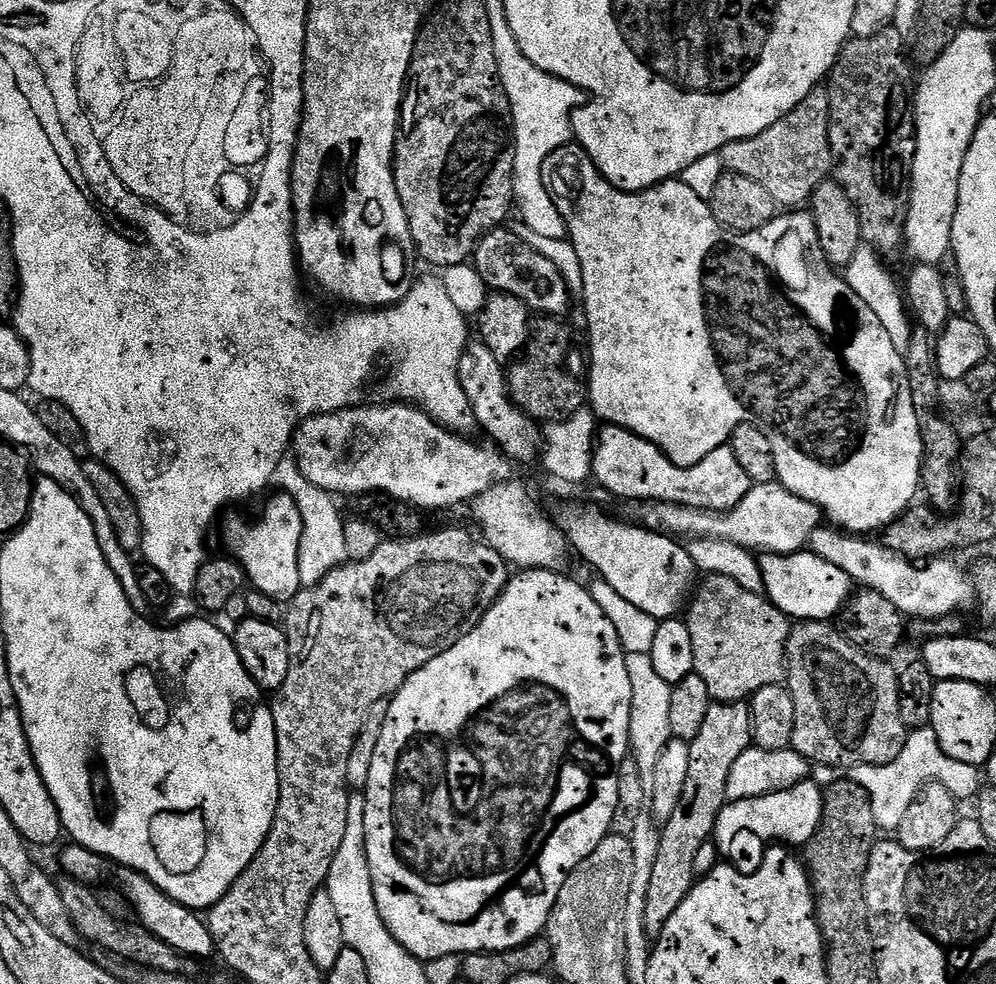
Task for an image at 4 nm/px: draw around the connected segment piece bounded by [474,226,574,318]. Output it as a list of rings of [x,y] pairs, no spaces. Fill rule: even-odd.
[[[501,226],[487,232],[476,244],[474,253],[474,266],[478,274],[482,274],[482,282],[488,284],[493,293],[505,292],[522,302],[533,313],[544,318],[564,318],[567,317],[568,307],[574,303],[574,297],[568,290],[566,282],[554,262],[538,250],[529,246],[519,231],[511,232],[508,226]]]

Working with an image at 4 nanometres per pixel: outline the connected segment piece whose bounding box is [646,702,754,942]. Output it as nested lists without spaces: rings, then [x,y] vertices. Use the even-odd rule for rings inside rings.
[[[713,702],[706,714],[706,722],[702,722],[702,730],[698,730],[698,738],[690,741],[690,770],[686,773],[686,786],[682,790],[682,802],[678,802],[678,810],[670,814],[670,818],[660,828],[660,841],[658,842],[658,858],[655,859],[654,871],[651,873],[650,890],[647,893],[646,905],[646,934],[654,942],[662,934],[666,922],[670,922],[674,910],[682,906],[686,894],[690,894],[692,885],[698,877],[695,874],[695,859],[698,850],[704,843],[713,839],[718,814],[724,809],[728,800],[726,794],[726,781],[730,779],[730,770],[738,757],[748,748],[753,747],[752,714],[747,703],[718,704]]]

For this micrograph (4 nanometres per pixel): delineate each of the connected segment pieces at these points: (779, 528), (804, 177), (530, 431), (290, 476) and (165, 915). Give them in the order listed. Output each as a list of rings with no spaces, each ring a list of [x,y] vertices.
[[[779,482],[775,484],[753,484],[751,490],[734,506],[731,512],[703,512],[700,508],[687,508],[681,504],[653,503],[644,512],[643,527],[653,532],[665,534],[678,534],[688,536],[692,540],[728,540],[740,547],[751,550],[753,553],[775,554],[777,556],[788,556],[791,552],[799,552],[808,543],[811,534],[816,528],[821,527],[822,513],[818,506],[790,494],[790,490],[783,488]]]
[[[817,86],[774,126],[762,130],[754,138],[730,142],[719,151],[725,172],[742,174],[750,182],[758,182],[781,209],[796,210],[811,201],[814,190],[833,175],[830,146],[830,98],[828,89]]]
[[[472,342],[465,348],[460,359],[460,385],[470,402],[479,431],[484,431],[489,436],[487,439],[499,451],[517,465],[532,464],[535,460],[537,463],[541,459],[541,429],[537,421],[531,420],[523,408],[512,401],[508,394],[505,365],[498,358],[494,358],[494,354],[490,354],[484,344]]]
[[[289,454],[278,462],[278,470],[272,476],[272,484],[281,493],[290,495],[302,514],[302,542],[298,546],[298,578],[304,588],[312,588],[326,574],[333,572],[335,568],[341,568],[349,563],[346,554],[346,530],[344,529],[345,517],[340,516],[336,509],[333,493],[323,492],[318,486],[314,486],[300,472],[300,467],[295,455]]]
[[[116,866],[111,870],[113,878],[124,887],[124,892],[128,895],[133,910],[136,911],[135,917],[146,930],[150,930],[150,934],[154,934],[154,938],[162,938],[166,946],[174,946],[176,952],[190,956],[197,962],[203,962],[208,955],[216,952],[216,943],[208,929],[208,921],[197,909],[188,908],[182,902],[170,898],[170,894],[154,886],[154,882],[146,878],[146,874],[136,872],[133,868]]]

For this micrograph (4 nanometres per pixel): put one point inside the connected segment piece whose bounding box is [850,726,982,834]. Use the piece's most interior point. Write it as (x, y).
(892, 787)

